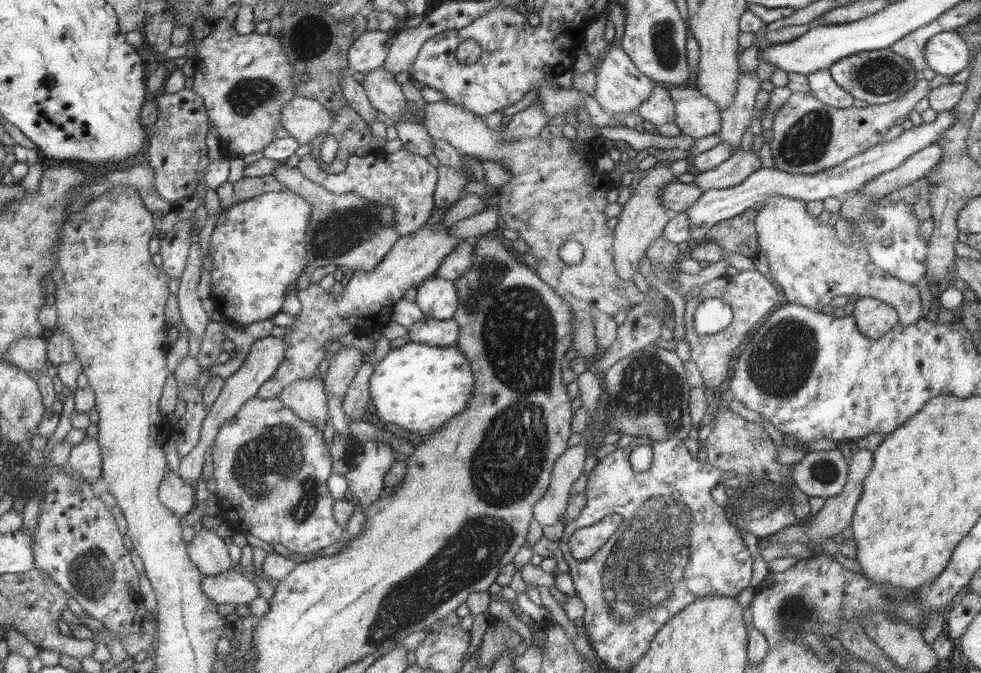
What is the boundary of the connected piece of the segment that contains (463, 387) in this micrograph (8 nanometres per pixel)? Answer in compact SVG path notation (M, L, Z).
M411 341L402 348L391 349L386 358L374 365L369 388L376 407L372 417L410 433L434 433L467 407L476 388L472 364L463 353L456 346L439 348Z

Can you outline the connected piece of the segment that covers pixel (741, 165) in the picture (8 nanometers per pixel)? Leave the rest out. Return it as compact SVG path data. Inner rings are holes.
M738 149L728 160L706 172L695 173L693 183L700 190L723 189L740 184L751 172L761 169L759 155L756 152Z

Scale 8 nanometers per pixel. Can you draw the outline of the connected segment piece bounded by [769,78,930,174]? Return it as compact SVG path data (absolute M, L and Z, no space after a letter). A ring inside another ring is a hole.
M921 78L897 101L888 104L869 105L866 108L856 108L856 106L842 109L834 108L822 103L811 92L792 93L792 96L788 98L788 102L773 117L772 132L774 132L774 139L769 145L776 163L776 169L790 174L814 174L828 170L830 167L841 165L844 161L855 157L863 150L879 144L888 134L889 129L896 126L898 118L908 116L908 113L915 110L915 107L919 105L922 98L929 96L929 86L930 81Z

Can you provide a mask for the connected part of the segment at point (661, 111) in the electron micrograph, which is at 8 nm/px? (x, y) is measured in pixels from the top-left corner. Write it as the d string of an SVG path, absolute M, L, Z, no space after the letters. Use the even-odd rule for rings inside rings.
M656 83L651 98L638 111L644 121L656 126L675 122L676 108L674 101L670 99L669 86Z

